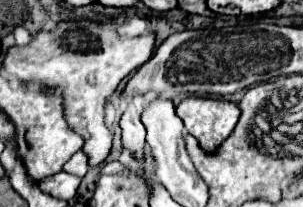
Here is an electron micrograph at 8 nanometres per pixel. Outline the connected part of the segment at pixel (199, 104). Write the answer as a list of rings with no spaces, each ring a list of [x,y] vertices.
[[[188,97],[176,107],[176,115],[180,115],[186,131],[198,139],[206,153],[216,153],[236,127],[240,109],[224,99]]]

